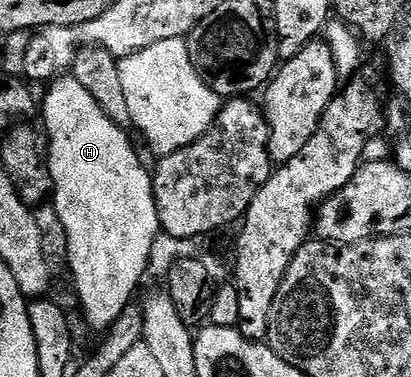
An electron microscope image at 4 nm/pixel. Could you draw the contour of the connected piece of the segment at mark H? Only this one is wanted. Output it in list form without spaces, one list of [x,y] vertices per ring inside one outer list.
[[[57,77],[47,84],[48,92],[44,95],[44,123],[43,130],[46,132],[48,140],[48,164],[50,165],[50,173],[52,179],[52,204],[57,209],[60,221],[64,224],[64,229],[68,235],[68,264],[69,274],[74,277],[74,287],[79,296],[80,305],[84,311],[84,317],[87,323],[97,332],[103,333],[108,330],[109,325],[118,317],[118,313],[122,313],[122,309],[126,309],[129,303],[133,302],[136,286],[140,283],[140,278],[144,275],[144,270],[148,267],[148,258],[152,255],[152,246],[156,243],[156,234],[161,234],[160,218],[158,217],[158,209],[156,208],[156,198],[152,192],[152,175],[144,168],[142,160],[136,156],[136,151],[132,148],[132,143],[128,140],[129,132],[118,126],[114,121],[110,121],[110,117],[106,117],[106,113],[102,113],[102,109],[98,105],[98,101],[94,101],[94,97],[90,97],[90,93],[86,93],[86,89],[82,89],[82,85],[78,85],[78,81],[71,77]]]

